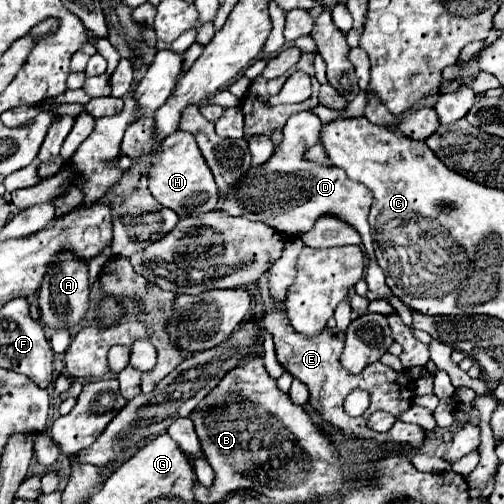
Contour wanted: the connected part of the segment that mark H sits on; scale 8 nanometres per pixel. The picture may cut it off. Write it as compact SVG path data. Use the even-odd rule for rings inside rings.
M183 130L175 132L173 136L167 136L161 142L161 152L157 152L157 164L153 164L153 168L149 168L147 176L149 176L151 194L165 208L171 208L171 210L195 206L197 200L201 200L203 204L207 202L207 206L209 206L213 200L217 200L217 194L219 194L213 174L211 174L209 166L205 164L205 158L195 142L195 136L189 132L183 132Z

